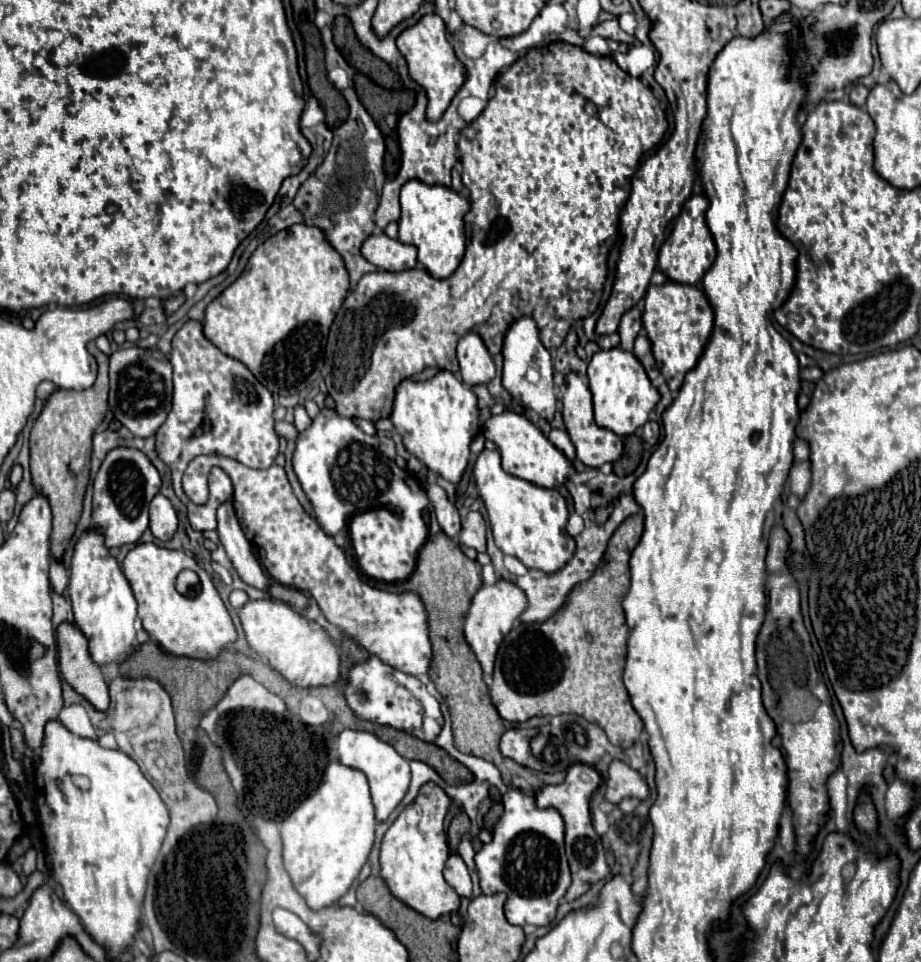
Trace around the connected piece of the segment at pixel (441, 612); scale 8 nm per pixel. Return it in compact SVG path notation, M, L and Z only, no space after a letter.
M439 532L435 538L427 540L427 544L421 548L417 558L417 568L405 582L393 584L393 592L413 592L417 594L427 610L429 618L429 638L433 644L433 658L429 666L429 678L435 684L437 692L445 700L451 712L451 724L453 724L453 738L455 748L479 756L483 760L493 762L503 776L503 782L507 786L513 786L513 778L523 778L529 782L529 786L539 792L545 784L559 784L563 782L563 774L543 774L529 768L519 766L517 762L503 758L499 752L499 738L507 730L507 722L501 720L499 712L495 710L489 690L481 676L481 666L467 646L463 638L463 622L465 614L469 612L471 598L483 584L481 580L481 566L475 560L469 560L459 546L455 546L443 532Z

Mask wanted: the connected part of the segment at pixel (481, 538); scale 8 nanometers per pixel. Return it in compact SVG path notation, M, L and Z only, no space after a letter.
M479 512L467 514L459 534L459 542L461 546L469 546L475 548L477 552L485 552L485 520Z

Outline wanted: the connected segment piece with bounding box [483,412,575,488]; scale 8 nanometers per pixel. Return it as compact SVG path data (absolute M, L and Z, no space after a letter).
M503 412L499 416L489 416L483 426L483 436L491 440L499 454L501 454L501 466L505 472L529 480L543 488L557 488L569 480L569 476L575 472L569 460L559 452L545 436L543 432L533 426L525 416L515 412Z

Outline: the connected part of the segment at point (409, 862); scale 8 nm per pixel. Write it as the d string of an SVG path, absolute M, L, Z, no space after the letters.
M425 784L415 802L407 806L385 832L379 854L381 878L387 882L391 894L405 906L431 920L437 920L439 916L451 914L459 908L459 894L443 878L443 866L449 858L443 818L449 810L449 804L451 800L439 786Z

